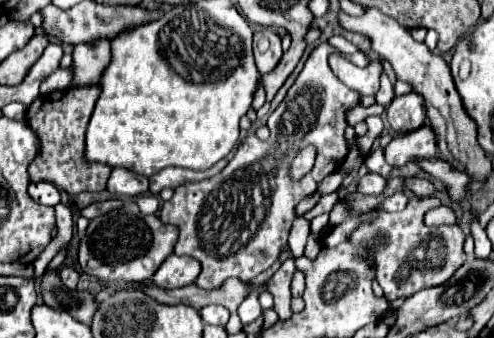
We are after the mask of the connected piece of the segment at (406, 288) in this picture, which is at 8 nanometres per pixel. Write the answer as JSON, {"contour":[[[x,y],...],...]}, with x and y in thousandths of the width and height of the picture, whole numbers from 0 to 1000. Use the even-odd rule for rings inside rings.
{"contour":[[[834,586],[814,627],[781,627],[769,615],[753,615],[745,627],[729,627],[721,639],[749,639],[717,675],[709,692],[709,716],[725,728],[741,728],[757,769],[761,769],[761,822],[777,858],[777,876],[794,893],[806,882],[830,882],[838,864],[858,852],[891,846],[919,805],[943,775],[939,728],[939,686],[927,663],[895,669],[895,675],[866,675],[858,663],[858,627],[879,609],[874,586]]]}

